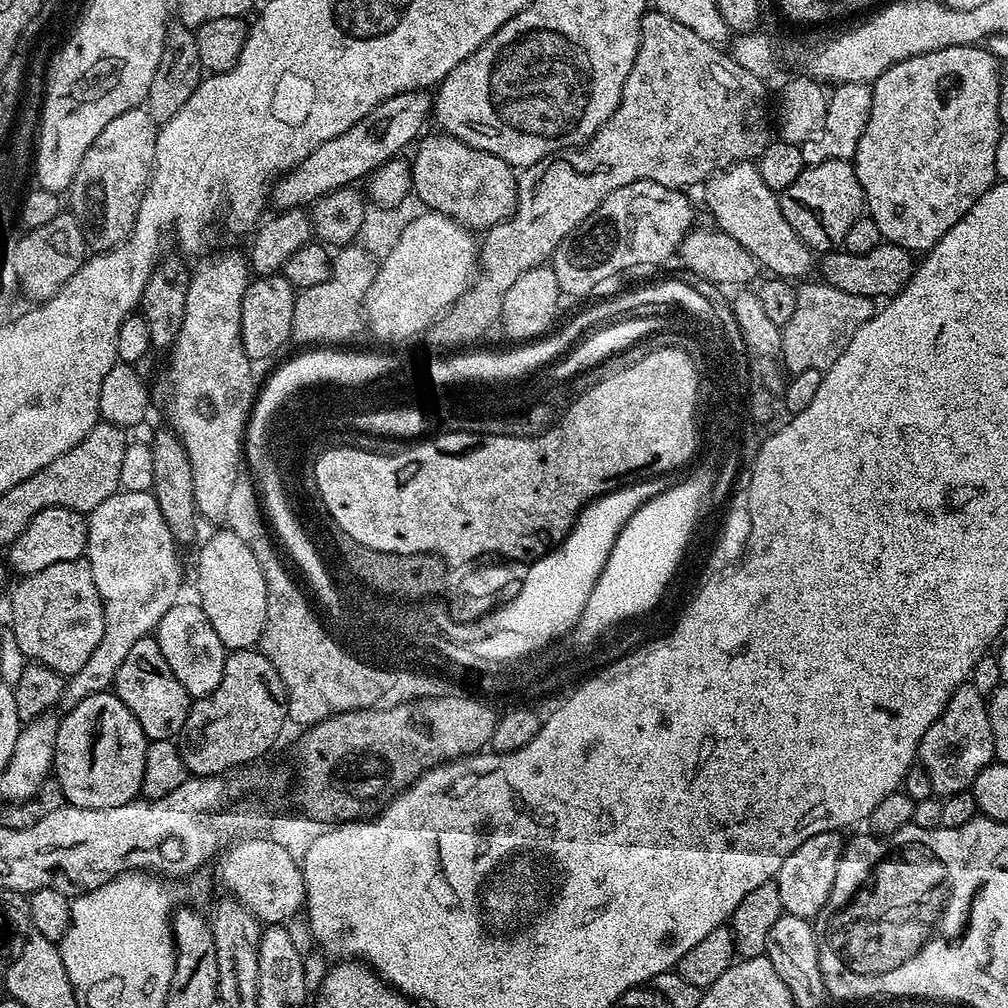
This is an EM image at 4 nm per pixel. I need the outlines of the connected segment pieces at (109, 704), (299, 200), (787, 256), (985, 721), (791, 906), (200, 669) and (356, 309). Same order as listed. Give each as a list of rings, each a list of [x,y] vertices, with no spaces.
[[[115,691],[99,692],[87,696],[82,702],[67,709],[64,720],[59,721],[56,729],[56,758],[54,761],[54,778],[62,782],[69,805],[74,808],[113,808],[122,806],[141,795],[142,774],[146,766],[146,750],[150,743],[144,735],[138,718],[120,701]]]
[[[424,90],[403,92],[374,106],[374,110],[370,110],[366,118],[354,122],[350,130],[338,134],[338,138],[330,138],[330,142],[322,142],[322,146],[318,146],[314,154],[310,154],[301,164],[283,173],[271,185],[271,203],[273,200],[277,204],[275,207],[280,210],[308,206],[336,188],[347,188],[358,182],[355,180],[363,181],[371,177],[387,160],[397,159],[403,153],[400,151],[425,131],[424,123],[430,120],[433,108],[433,97]]]
[[[759,167],[748,168],[748,204],[711,204],[707,211],[714,216],[715,225],[732,238],[738,240],[771,275],[781,279],[805,279],[814,268],[813,251],[798,234],[794,233],[790,222],[781,214],[779,195],[763,181]]]
[[[971,682],[960,684],[950,694],[950,702],[946,702],[940,717],[933,722],[930,730],[926,730],[926,734],[922,734],[918,749],[919,767],[930,774],[933,793],[943,798],[969,791],[974,778],[982,774],[986,765],[993,763],[995,754],[988,701]]]
[[[823,832],[814,834],[814,838],[806,838],[798,850],[782,862],[780,872],[774,877],[778,886],[778,894],[782,894],[782,906],[785,913],[798,918],[809,919],[820,916],[824,904],[830,900],[830,890],[834,886],[834,874],[838,874],[838,862],[844,852],[845,837],[840,832]]]
[[[177,602],[158,622],[154,633],[158,646],[162,646],[162,654],[166,657],[166,666],[174,670],[174,678],[182,682],[189,697],[199,698],[210,694],[222,682],[224,677],[224,643],[214,634],[214,626],[210,626],[210,618],[200,609],[199,603],[183,604]]]
[[[359,246],[341,247],[332,256],[332,269],[324,282],[318,282],[318,286],[310,286],[297,291],[294,302],[294,322],[292,323],[292,340],[300,346],[340,346],[343,340],[348,340],[359,328],[362,328],[364,320],[364,299],[366,290],[370,290],[370,282],[374,282],[377,261],[372,261],[373,254],[365,247]]]

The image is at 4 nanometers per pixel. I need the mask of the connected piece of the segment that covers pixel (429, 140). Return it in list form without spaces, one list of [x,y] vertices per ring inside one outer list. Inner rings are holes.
[[[425,135],[419,141],[421,144],[420,149],[416,152],[416,157],[411,157],[410,160],[412,192],[424,203],[423,207],[433,212],[441,212],[442,215],[450,217],[451,220],[457,220],[459,224],[463,224],[469,230],[477,230],[476,228],[487,230],[494,227],[495,224],[507,220],[512,211],[516,209],[518,176],[512,165],[494,154],[478,150],[453,136],[435,135]]]

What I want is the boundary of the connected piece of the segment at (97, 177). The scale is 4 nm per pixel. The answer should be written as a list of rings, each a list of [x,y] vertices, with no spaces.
[[[143,107],[132,108],[126,114],[118,114],[118,118],[114,118],[114,122],[110,122],[110,126],[106,126],[106,130],[102,130],[102,134],[98,134],[98,138],[94,138],[94,142],[90,146],[90,150],[86,150],[86,154],[82,158],[82,162],[78,162],[78,170],[72,179],[72,186],[66,193],[66,200],[68,199],[70,211],[75,216],[76,221],[79,222],[80,228],[84,231],[84,243],[93,253],[99,254],[102,252],[109,252],[111,248],[127,240],[129,234],[132,232],[132,227],[136,224],[136,215],[140,213],[140,202],[142,193],[145,191],[146,185],[150,180],[150,173],[153,171],[156,163],[156,134],[158,125],[148,116],[148,113]]]

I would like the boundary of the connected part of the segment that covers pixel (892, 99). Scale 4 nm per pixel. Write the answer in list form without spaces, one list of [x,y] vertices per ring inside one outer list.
[[[952,44],[948,48],[936,48],[933,52],[923,52],[914,58],[906,58],[902,62],[891,64],[879,78],[871,81],[870,122],[866,122],[866,130],[862,130],[862,138],[858,142],[858,150],[854,157],[854,167],[858,182],[864,191],[867,215],[871,216],[874,222],[878,222],[878,230],[887,243],[902,246],[907,252],[913,254],[927,253],[928,249],[934,247],[942,238],[942,234],[946,234],[946,230],[950,230],[954,222],[962,219],[970,210],[970,206],[974,206],[974,202],[978,202],[978,198],[982,198],[982,194],[986,194],[986,190],[997,183],[996,155],[1002,131],[998,114],[1002,79],[999,67],[1001,68],[1001,65],[987,47],[976,44]]]

